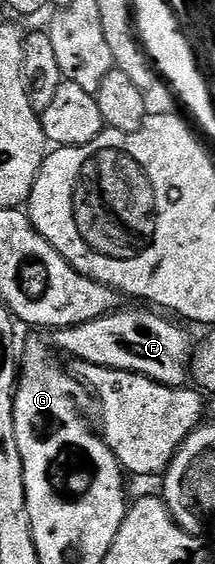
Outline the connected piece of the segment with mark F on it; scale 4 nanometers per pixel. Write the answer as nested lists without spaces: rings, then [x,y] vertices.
[[[119,308],[112,314],[88,320],[84,324],[63,326],[62,329],[53,331],[53,345],[59,351],[62,349],[64,353],[71,354],[71,359],[79,362],[136,372],[165,386],[183,385],[188,378],[192,341],[190,342],[189,336],[177,326],[177,321],[153,309],[142,309],[146,310]]]

